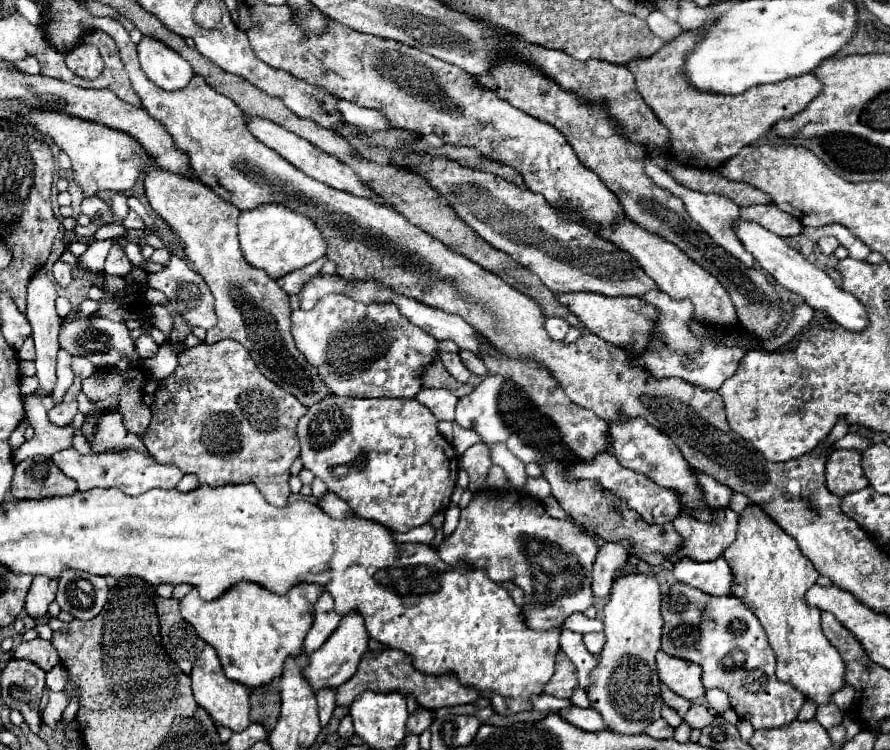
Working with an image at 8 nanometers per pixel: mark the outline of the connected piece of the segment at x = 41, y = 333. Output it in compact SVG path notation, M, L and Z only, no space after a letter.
M40 268L32 282L28 284L28 310L26 310L26 318L32 326L32 338L36 342L36 378L40 380L40 390L44 394L52 394L54 386L56 386L56 354L58 354L58 332L60 332L60 324L62 318L56 312L54 300L56 300L56 284L46 276L46 270Z

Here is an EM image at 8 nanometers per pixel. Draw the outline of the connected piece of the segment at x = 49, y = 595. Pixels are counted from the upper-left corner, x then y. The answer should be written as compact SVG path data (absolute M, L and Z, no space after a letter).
M34 576L28 596L26 596L26 612L32 618L44 616L48 610L48 604L56 598L56 590L58 590L58 578Z

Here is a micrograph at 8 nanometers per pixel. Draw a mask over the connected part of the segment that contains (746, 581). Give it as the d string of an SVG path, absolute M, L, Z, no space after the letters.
M750 504L738 514L738 536L726 548L724 558L734 576L732 596L740 598L746 608L754 612L776 654L778 680L792 684L816 706L834 702L834 694L846 686L846 664L840 652L822 634L820 610L808 606L804 600L806 590L816 584L820 574L800 552L798 542L772 522L760 506Z

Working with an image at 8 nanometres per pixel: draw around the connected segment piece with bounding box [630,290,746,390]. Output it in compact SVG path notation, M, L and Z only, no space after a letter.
M654 290L652 294L646 294L644 300L660 310L660 316L656 320L656 334L650 344L650 348L642 356L632 356L634 364L646 366L646 370L652 372L654 378L684 378L688 382L694 382L696 386L704 386L708 390L718 390L726 378L730 378L736 368L738 360L744 356L746 350L740 348L728 348L720 344L708 344L700 342L696 336L690 334L688 322L692 320L692 304L688 300L672 300L668 294Z

